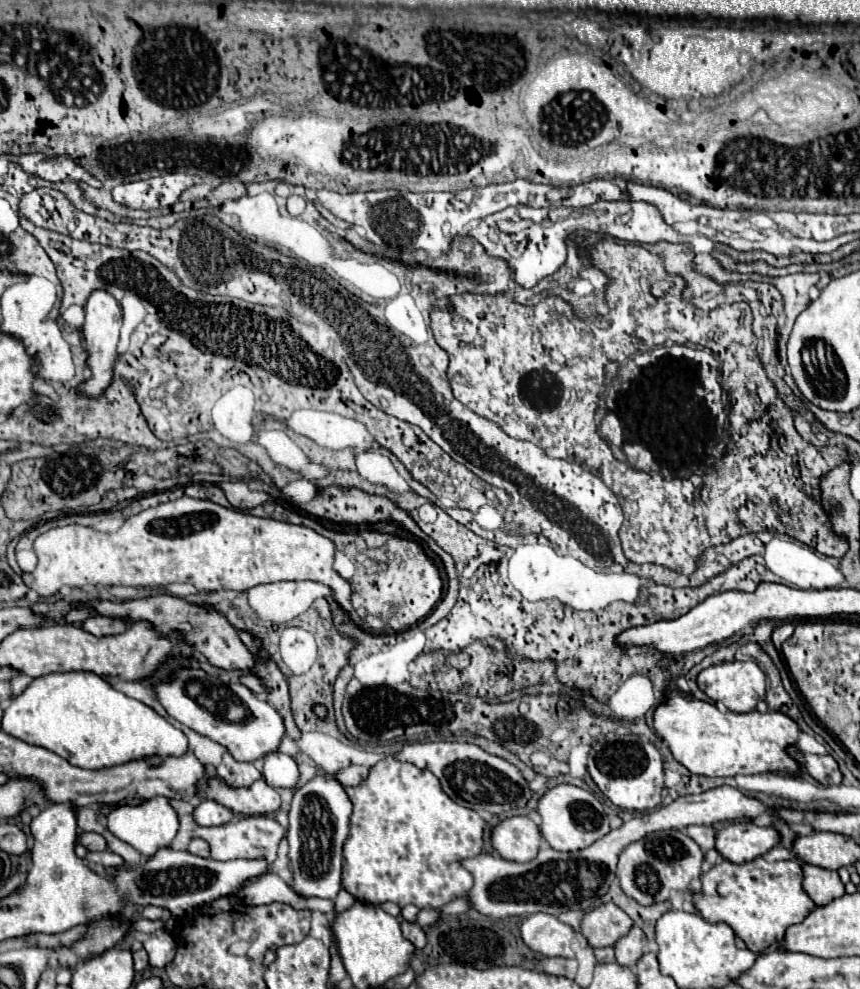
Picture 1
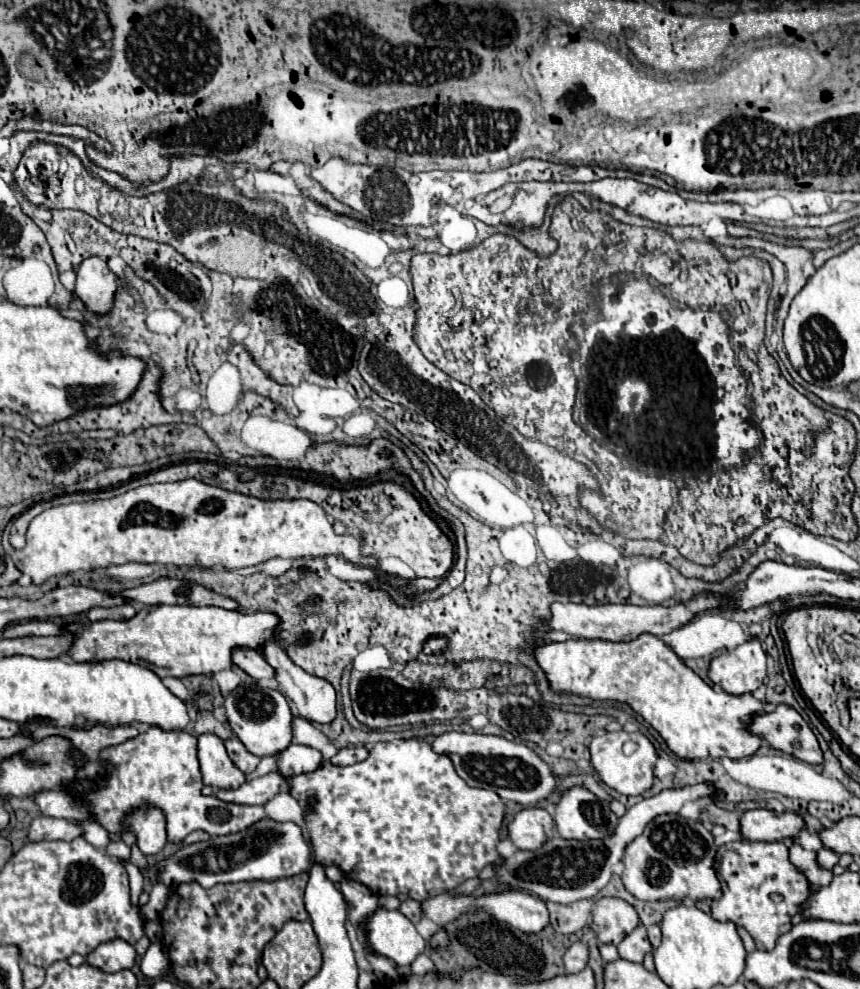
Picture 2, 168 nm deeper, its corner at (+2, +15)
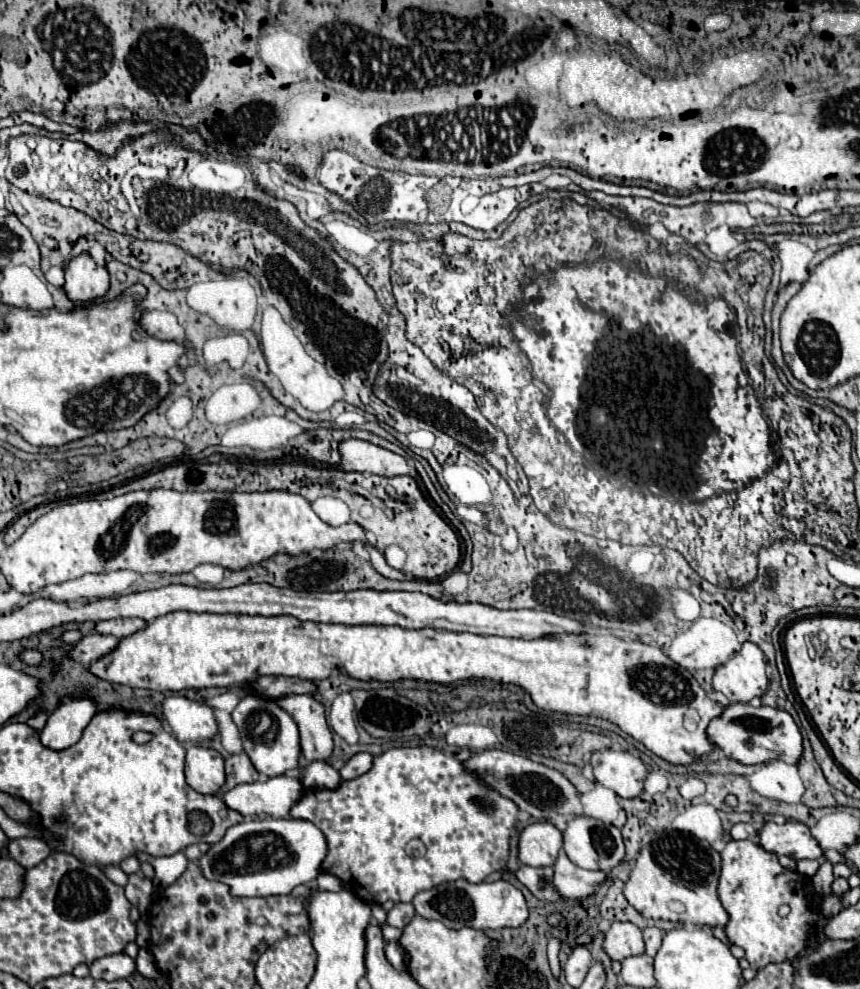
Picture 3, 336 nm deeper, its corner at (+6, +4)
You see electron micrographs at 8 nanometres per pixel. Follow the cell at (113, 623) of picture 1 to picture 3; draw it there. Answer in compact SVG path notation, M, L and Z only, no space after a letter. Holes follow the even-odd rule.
M111 619L111 621L99 621L95 623L95 631L101 635L113 635L117 639L127 637L139 629L145 627L143 619Z

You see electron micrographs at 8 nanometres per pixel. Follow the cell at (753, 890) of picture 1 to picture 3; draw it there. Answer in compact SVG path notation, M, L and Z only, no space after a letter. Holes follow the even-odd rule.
M729 841L725 849L721 851L721 877L719 877L719 899L729 913L729 921L725 925L725 933L733 945L739 945L745 949L745 957L753 969L763 969L771 963L783 963L787 959L795 959L803 945L807 935L817 927L819 913L815 909L809 909L809 901L805 897L805 881L799 873L789 871L781 867L779 859L775 853L763 851L757 843L753 841ZM779 905L789 905L789 915L779 917L777 907Z

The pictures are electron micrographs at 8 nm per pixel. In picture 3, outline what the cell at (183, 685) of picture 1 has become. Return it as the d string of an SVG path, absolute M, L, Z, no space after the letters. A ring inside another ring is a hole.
M247 695L239 701L235 709L235 725L241 733L243 751L249 755L251 763L259 773L275 777L297 767L297 759L301 753L297 723L275 701L263 699L259 695Z

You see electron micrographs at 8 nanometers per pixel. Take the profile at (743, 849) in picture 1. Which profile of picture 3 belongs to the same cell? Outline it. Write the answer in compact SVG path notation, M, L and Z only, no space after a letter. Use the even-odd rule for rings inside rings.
M799 821L787 823L765 823L759 829L759 845L775 855L789 855L799 859L821 859L823 851L813 839L807 825Z

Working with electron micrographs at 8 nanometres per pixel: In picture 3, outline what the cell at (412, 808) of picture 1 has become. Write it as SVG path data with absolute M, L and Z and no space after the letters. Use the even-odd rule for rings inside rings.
M401 747L401 749L389 749L383 755L373 759L373 767L363 773L357 779L351 781L341 781L341 785L337 789L323 789L323 791L305 791L303 797L299 799L299 803L295 803L295 807L291 807L291 819L303 819L303 821L311 821L313 825L317 825L325 839L327 839L327 857L323 861L323 871L339 877L345 885L345 889L353 891L355 895L359 895L363 901L367 903L385 903L385 901L395 901L395 903L409 903L413 901L413 897L423 891L423 889L431 889L437 887L439 883L449 883L455 879L467 879L469 883L481 883L487 875L505 869L507 857L509 857L509 837L511 831L517 823L517 805L505 797L501 797L497 791L491 791L487 787L483 787L481 783L475 781L475 777L471 773L467 773L461 763L451 757L445 755L439 749L433 747ZM419 841L423 845L423 853L421 855L413 855L409 849L409 843Z

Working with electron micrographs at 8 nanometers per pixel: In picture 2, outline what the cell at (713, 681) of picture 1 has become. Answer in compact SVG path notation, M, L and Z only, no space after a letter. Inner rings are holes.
M751 638L731 652L711 660L709 678L729 694L757 690L767 676L767 654L759 640Z

